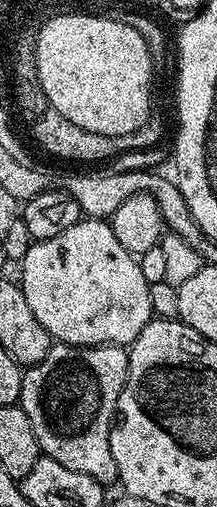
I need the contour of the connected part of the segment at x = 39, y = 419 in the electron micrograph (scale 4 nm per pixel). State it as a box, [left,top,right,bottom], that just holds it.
[19,343,129,486]

